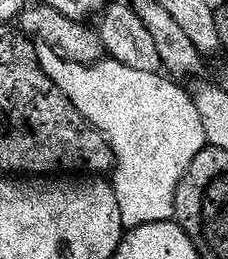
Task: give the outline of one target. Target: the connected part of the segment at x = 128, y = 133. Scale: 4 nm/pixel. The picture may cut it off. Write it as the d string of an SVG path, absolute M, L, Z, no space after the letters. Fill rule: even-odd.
M42 43L36 44L36 53L50 82L70 98L111 146L114 175L110 183L118 194L118 210L122 210L125 229L172 220L178 186L190 162L208 144L193 97L167 75L130 70L130 66L122 66L111 58L99 64L75 64Z

